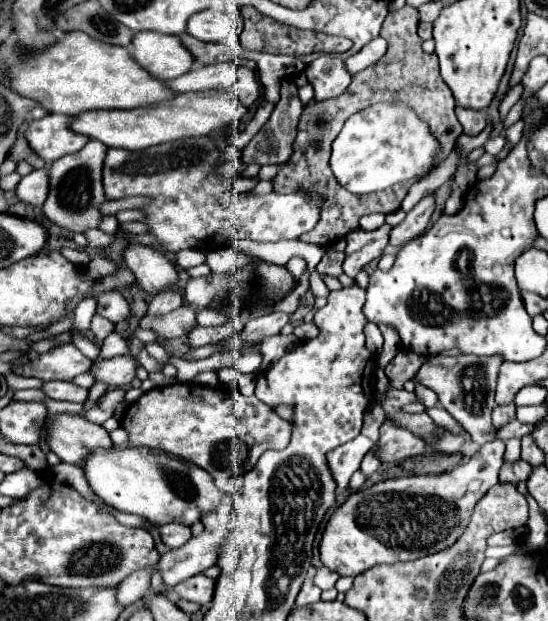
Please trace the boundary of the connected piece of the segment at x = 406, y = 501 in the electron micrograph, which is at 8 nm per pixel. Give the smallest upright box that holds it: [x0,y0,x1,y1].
[321,439,505,577]

